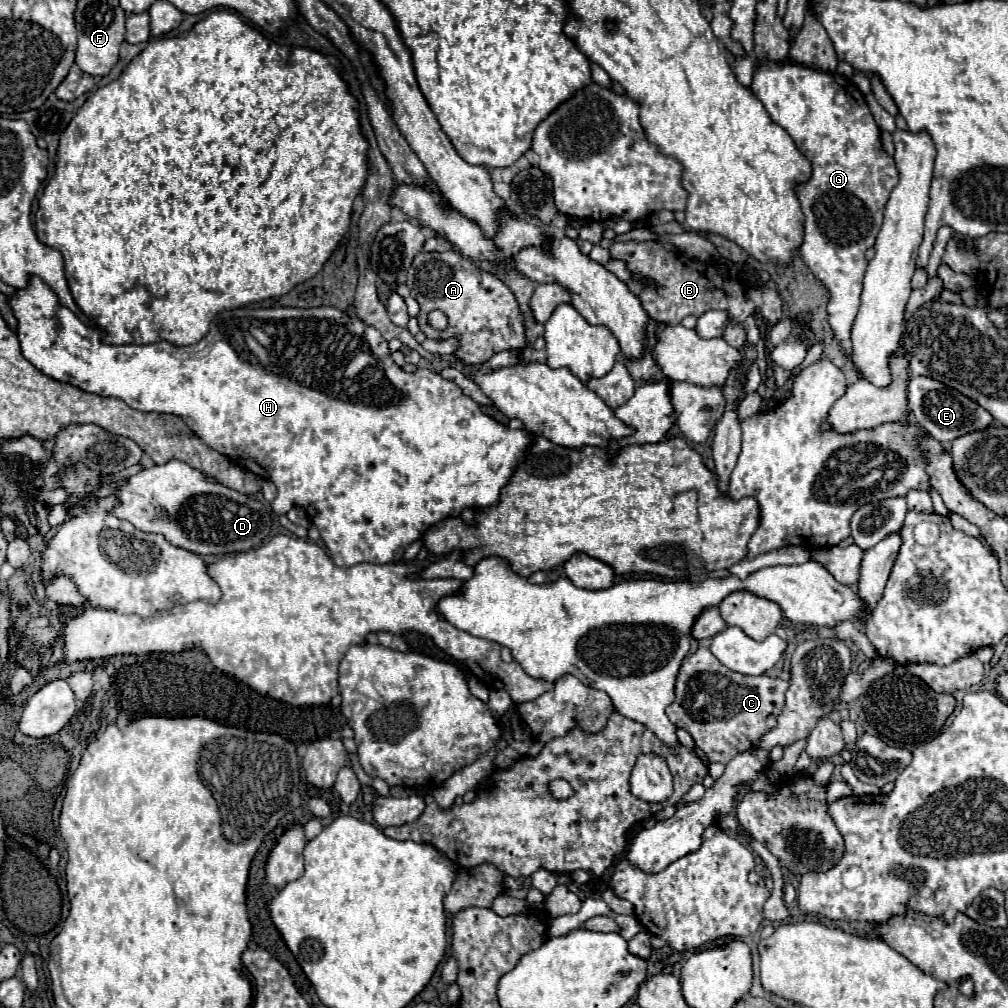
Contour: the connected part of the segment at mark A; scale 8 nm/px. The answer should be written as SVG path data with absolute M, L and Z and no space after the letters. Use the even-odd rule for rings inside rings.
M448 249L444 253L422 251L416 255L412 267L408 269L406 285L412 297L420 303L420 315L418 315L420 331L428 339L456 337L460 341L460 347L454 351L454 357L460 359L466 367L478 367L500 351L518 351L518 363L526 363L524 315L518 307L514 293L496 275L482 271L470 259L462 257L454 249ZM434 309L446 313L448 329L434 331L428 325L426 317Z

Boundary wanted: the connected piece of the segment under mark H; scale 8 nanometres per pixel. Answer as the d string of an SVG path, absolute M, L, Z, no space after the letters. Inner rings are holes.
M28 275L28 285L26 285L24 289L16 289L16 293L10 297L10 307L12 307L12 311L14 311L14 317L18 319L18 341L20 341L20 347L22 347L22 355L24 355L24 357L26 357L36 369L40 369L44 375L48 375L48 377L52 377L52 379L56 379L56 381L60 381L60 383L70 383L70 385L74 385L74 387L80 387L80 389L84 389L84 391L88 391L88 393L96 393L96 395L102 395L102 397L114 397L114 399L120 399L120 401L124 401L126 405L130 405L132 409L138 409L138 411L144 411L144 413L156 411L156 413L176 415L176 417L184 419L184 423L192 429L192 433L196 433L196 437L200 437L210 449L214 449L214 451L222 453L224 457L228 457L228 459L240 463L242 467L246 467L248 471L256 473L256 475L262 477L262 479L270 479L270 481L278 487L278 497L276 497L276 501L272 501L272 511L274 511L276 515L286 513L292 505L304 507L306 513L310 515L312 523L318 527L318 531L320 531L320 535L322 535L322 541L324 541L326 547L330 549L330 557L332 557L332 561L334 561L336 565L340 565L340 567L350 567L350 565L358 565L358 563L394 563L396 559L400 561L402 555L404 555L404 549L406 549L408 545L412 545L414 541L418 541L418 539L424 535L424 531L426 531L428 527L432 527L434 523L438 523L438 521L442 521L442 519L446 519L446 517L458 517L460 511L462 511L464 507L480 509L480 507L490 507L490 505L498 503L498 493L500 493L500 489L508 483L508 479L510 479L514 467L516 467L518 461L522 459L522 455L524 455L524 451L526 451L526 447L530 445L530 439L532 439L532 433L528 433L528 431L514 431L514 429L508 429L508 427L504 427L502 423L498 423L498 421L494 421L492 417L488 417L486 413L482 413L480 407L478 407L472 399L468 399L468 397L466 397L466 395L464 395L464 393L462 393L452 381L442 379L438 373L434 373L434 371L430 371L430 369L416 369L414 373L404 373L404 371L392 361L390 351L388 351L388 341L380 335L378 329L374 329L372 325L366 325L366 323L360 321L358 317L348 315L348 313L344 313L344 311L338 311L338 309L334 309L334 307L314 307L314 309L294 309L294 307L248 309L248 307L240 307L240 309L232 309L232 311L222 311L220 315L216 315L216 317L220 317L220 319L214 319L214 321L212 321L208 335L206 335L200 343L190 345L190 347L176 347L176 345L170 345L170 343L166 343L166 341L158 341L158 343L152 343L152 345L106 345L106 343L100 343L100 341L98 341L98 331L84 331L82 321L80 321L72 311L68 311L68 309L58 301L56 293L52 293L52 289L50 289L40 277L36 277L36 275ZM244 331L256 331L256 333L260 333L260 339L256 339L252 333L244 337Z

